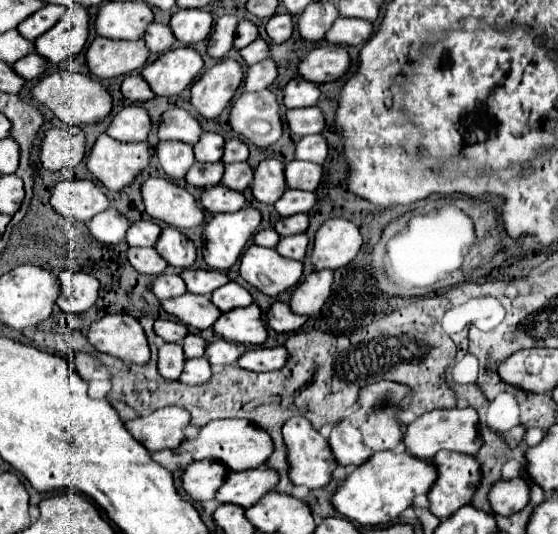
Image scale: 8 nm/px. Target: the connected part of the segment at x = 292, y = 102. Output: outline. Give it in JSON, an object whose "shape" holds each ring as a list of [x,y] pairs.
{"shape":[[[293,78],[285,86],[285,96],[283,104],[287,108],[303,108],[303,106],[315,106],[321,96],[319,84],[313,84],[311,80],[305,78]]]}

